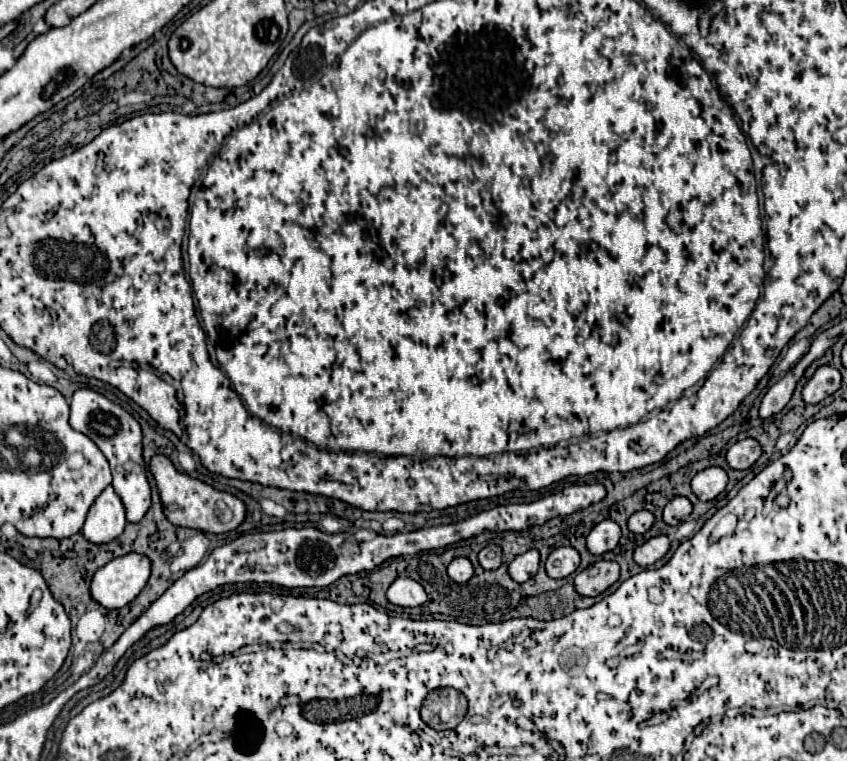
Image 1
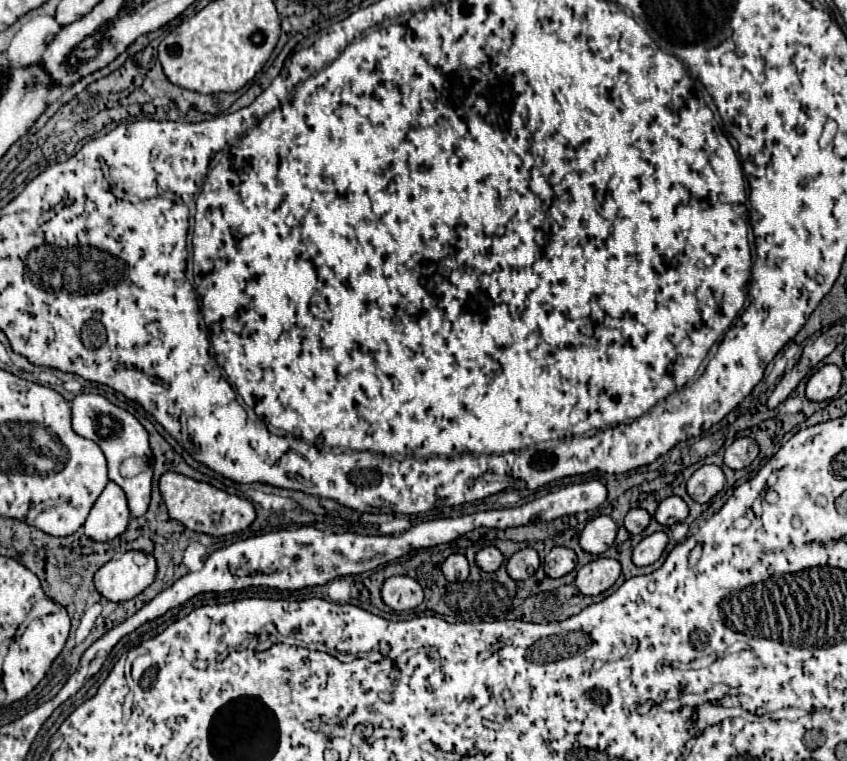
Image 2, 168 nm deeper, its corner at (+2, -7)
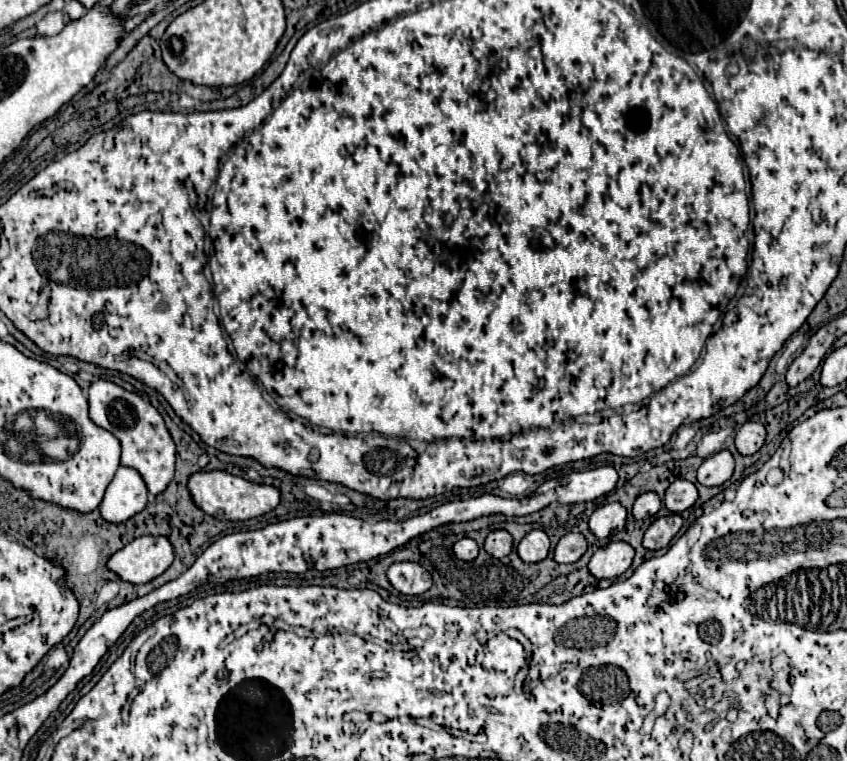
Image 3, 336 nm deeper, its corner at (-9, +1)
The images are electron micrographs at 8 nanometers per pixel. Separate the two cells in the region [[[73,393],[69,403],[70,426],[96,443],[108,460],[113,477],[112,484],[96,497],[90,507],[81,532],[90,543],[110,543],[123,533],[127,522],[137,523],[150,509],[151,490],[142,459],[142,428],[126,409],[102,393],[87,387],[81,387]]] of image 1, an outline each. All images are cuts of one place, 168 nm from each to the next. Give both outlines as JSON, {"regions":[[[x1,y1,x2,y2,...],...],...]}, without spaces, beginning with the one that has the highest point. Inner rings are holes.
{"regions":[[[81,387,71,395,69,423,72,429,84,433,104,453,113,477,112,488,119,495,125,507,127,522,137,523,144,518,151,505,151,490,146,479,142,459,142,428,126,409,118,403,87,387]],[[110,484,96,497,81,532,90,543,110,543,123,533,126,525,124,504]]]}

